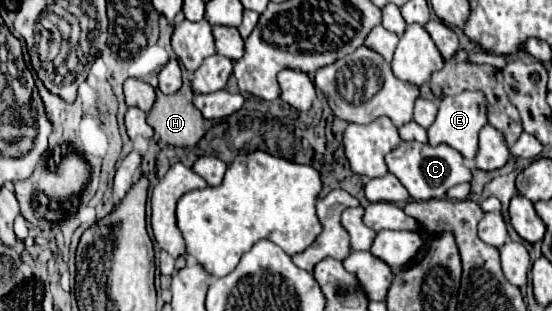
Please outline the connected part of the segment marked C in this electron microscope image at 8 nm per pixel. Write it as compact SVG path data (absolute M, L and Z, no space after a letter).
M416 140L412 142L400 142L394 150L386 154L386 166L388 170L402 182L402 186L408 190L408 194L414 200L432 200L432 198L446 198L448 188L470 182L472 174L464 166L464 158L460 152L450 148L448 144L420 144Z

